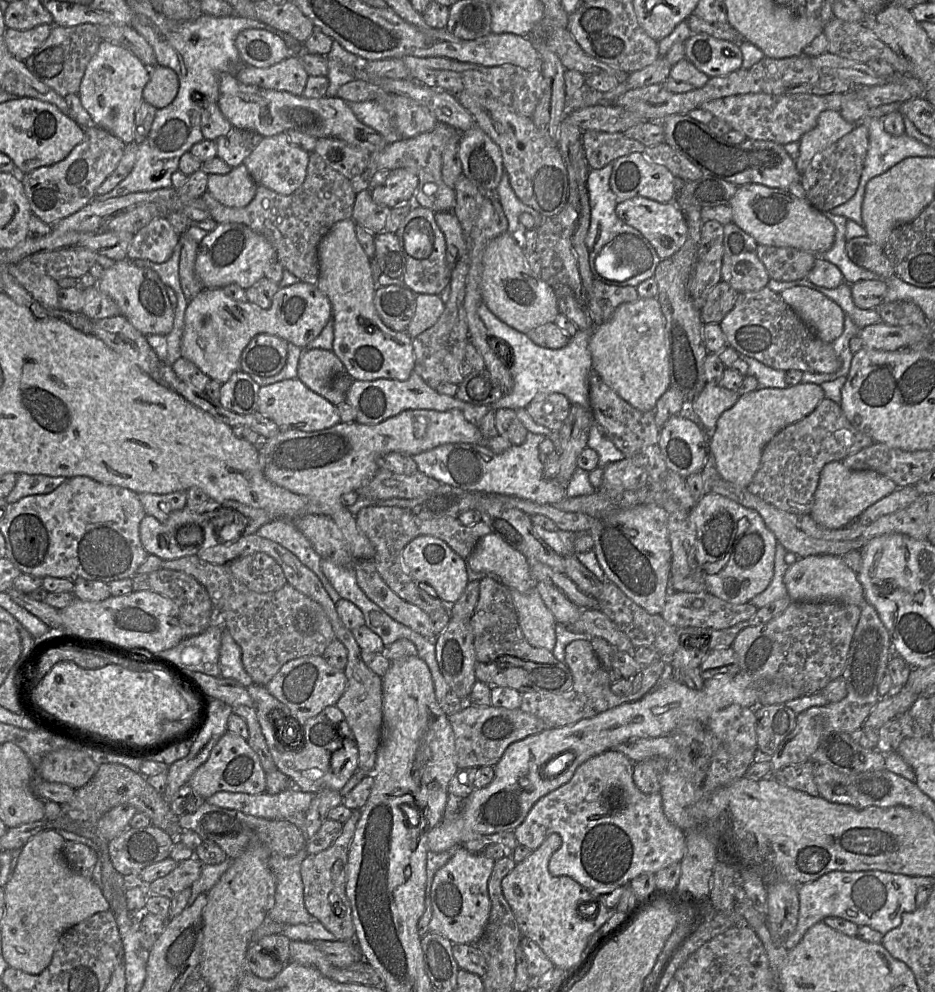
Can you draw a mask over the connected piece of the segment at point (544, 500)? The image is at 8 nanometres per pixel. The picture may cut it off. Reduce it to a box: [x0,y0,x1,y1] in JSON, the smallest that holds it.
[412,432,596,505]

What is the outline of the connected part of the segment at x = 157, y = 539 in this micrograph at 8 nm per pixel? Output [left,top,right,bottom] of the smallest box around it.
[140,506,216,560]

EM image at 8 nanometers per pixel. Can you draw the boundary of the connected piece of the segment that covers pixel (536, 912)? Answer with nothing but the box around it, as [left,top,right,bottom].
[502,834,612,974]

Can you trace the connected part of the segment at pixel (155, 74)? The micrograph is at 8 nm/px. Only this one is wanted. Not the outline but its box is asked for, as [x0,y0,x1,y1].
[143,65,178,109]

